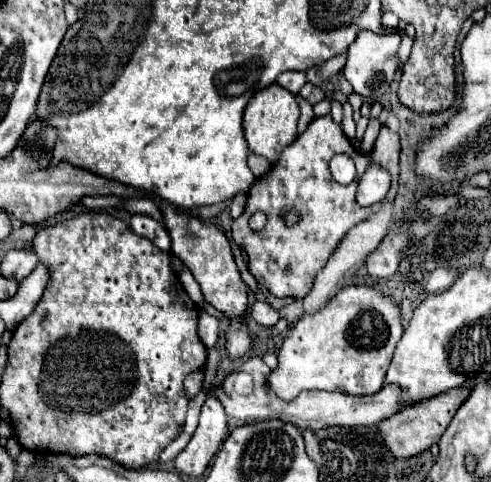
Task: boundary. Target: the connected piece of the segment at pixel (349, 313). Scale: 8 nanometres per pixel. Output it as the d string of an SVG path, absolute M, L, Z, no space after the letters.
M344 287L324 309L304 315L284 339L278 367L270 373L270 389L292 401L304 389L342 391L348 395L374 395L384 387L386 369L402 337L396 303L370 287Z

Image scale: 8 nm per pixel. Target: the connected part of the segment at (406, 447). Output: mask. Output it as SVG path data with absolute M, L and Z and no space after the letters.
M462 385L458 389L440 393L438 397L430 397L424 403L420 401L414 407L402 409L396 415L392 415L390 419L382 421L378 425L378 431L382 433L382 439L386 441L386 447L390 449L390 453L394 453L396 459L410 459L410 457L430 449L430 445L442 437L444 429L448 427L448 423L452 421L454 413L458 411L458 407L464 403L466 397L468 397L468 389L466 389L466 385Z

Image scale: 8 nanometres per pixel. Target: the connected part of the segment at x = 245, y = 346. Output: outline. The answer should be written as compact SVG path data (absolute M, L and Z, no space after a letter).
M226 333L226 341L228 341L226 349L228 349L228 355L232 359L242 357L250 349L250 345L252 345L250 333Z

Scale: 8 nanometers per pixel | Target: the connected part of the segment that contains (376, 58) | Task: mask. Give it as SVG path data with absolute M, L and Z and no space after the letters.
M372 31L358 33L356 41L348 49L348 61L342 69L344 77L354 87L354 93L362 95L364 99L380 99L390 89L390 81L394 79L394 73L398 69L398 63L396 63L398 45L400 45L398 33L396 35L382 35Z

